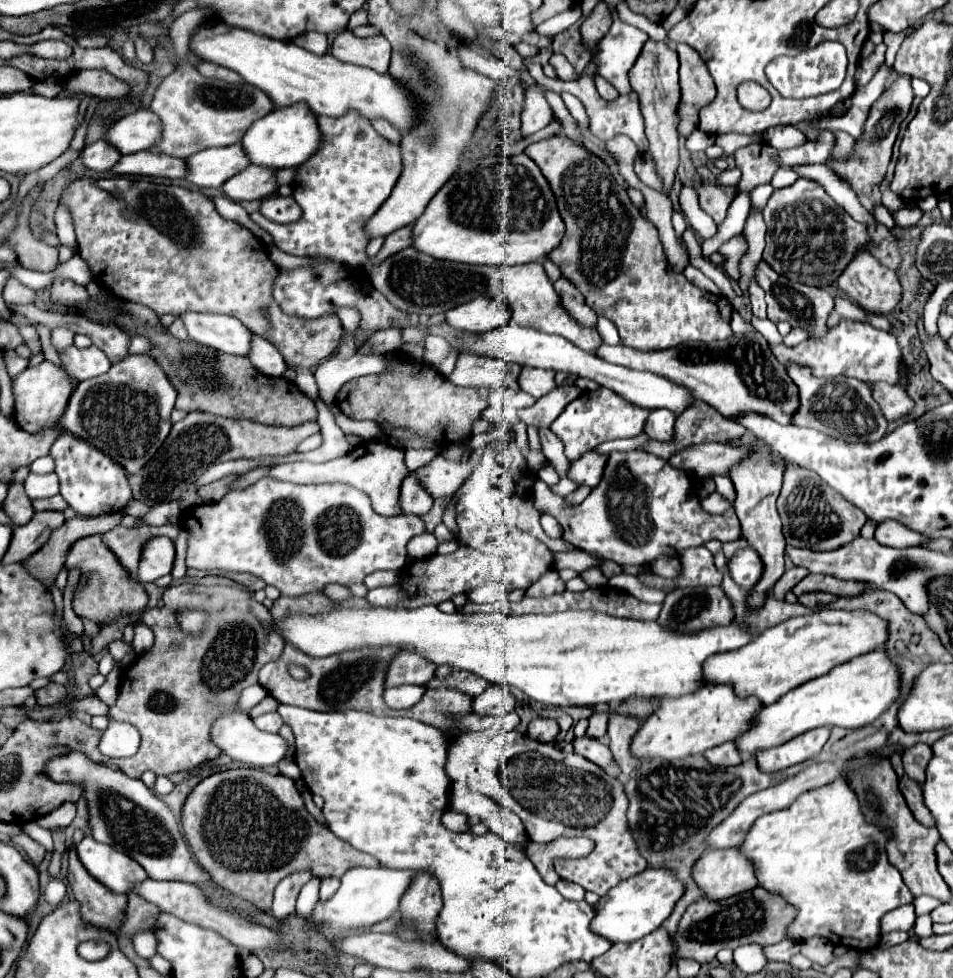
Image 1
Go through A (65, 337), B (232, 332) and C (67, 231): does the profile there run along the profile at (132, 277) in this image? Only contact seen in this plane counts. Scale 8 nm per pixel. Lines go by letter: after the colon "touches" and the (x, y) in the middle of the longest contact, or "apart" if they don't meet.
A: apart
B: touches (220, 313)
C: touches (72, 221)

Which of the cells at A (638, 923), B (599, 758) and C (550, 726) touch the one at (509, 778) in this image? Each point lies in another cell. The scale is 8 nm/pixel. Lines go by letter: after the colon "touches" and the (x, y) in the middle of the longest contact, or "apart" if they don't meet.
A: touches (622, 880)
B: touches (587, 758)
C: touches (537, 740)

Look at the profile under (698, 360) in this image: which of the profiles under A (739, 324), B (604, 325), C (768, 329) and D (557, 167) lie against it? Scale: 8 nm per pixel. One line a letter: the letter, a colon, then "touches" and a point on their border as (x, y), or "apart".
A: touches (744, 334)
B: touches (611, 344)
C: touches (763, 336)
D: touches (676, 346)

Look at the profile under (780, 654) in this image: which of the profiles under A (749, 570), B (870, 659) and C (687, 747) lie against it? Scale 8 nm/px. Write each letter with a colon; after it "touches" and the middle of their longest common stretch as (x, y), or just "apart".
A: apart
B: touches (821, 675)
C: touches (736, 691)

